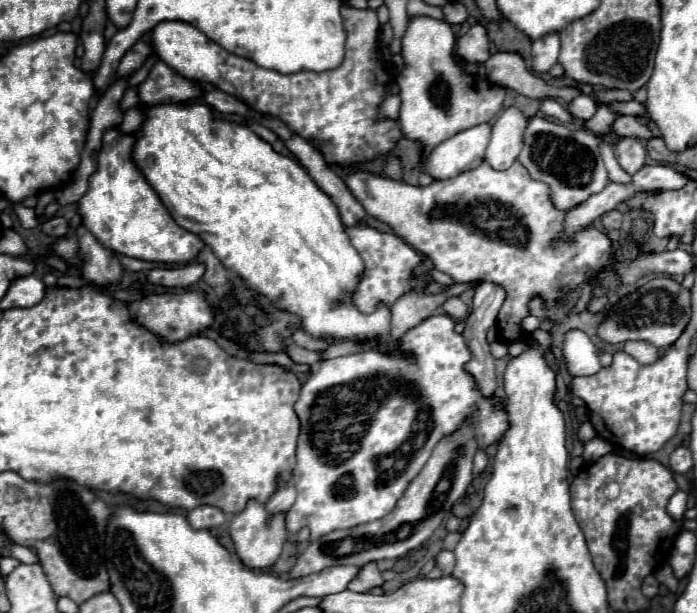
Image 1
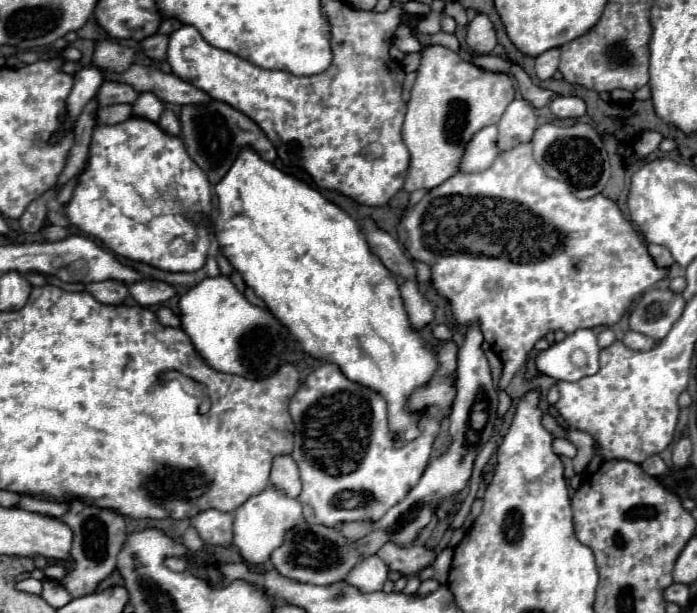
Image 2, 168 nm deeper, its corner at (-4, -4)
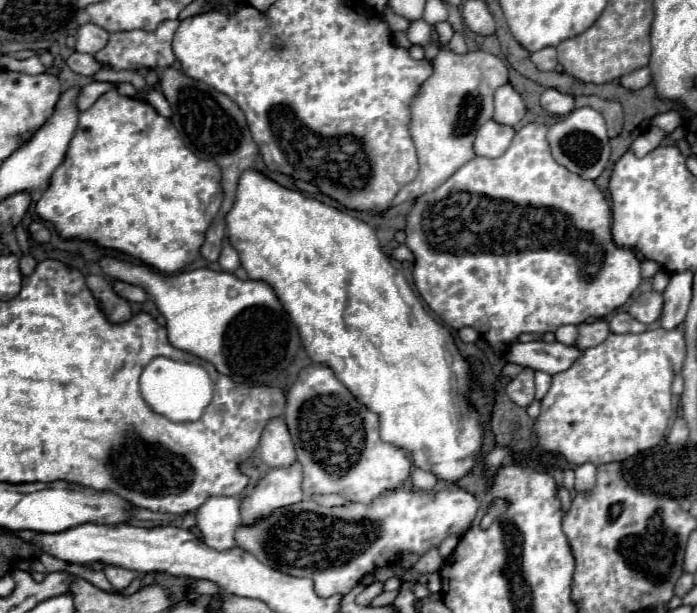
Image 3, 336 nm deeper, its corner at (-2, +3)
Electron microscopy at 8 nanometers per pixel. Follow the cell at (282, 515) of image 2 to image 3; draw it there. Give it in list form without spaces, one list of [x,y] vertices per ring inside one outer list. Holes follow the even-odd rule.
[[[297,461],[289,467],[269,469],[269,473],[257,483],[255,491],[247,499],[241,499],[241,521],[255,523],[255,519],[259,519],[259,515],[271,515],[271,511],[275,511],[275,507],[285,507],[285,505],[303,501],[305,495],[301,491],[301,481],[303,481],[303,469]]]

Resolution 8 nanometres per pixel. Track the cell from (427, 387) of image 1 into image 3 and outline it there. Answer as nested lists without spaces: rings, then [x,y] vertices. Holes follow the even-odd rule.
[[[309,365],[299,371],[295,383],[287,391],[285,421],[295,443],[297,461],[303,465],[303,491],[307,497],[313,493],[339,493],[347,501],[371,503],[371,499],[381,495],[385,489],[397,489],[411,473],[413,463],[407,453],[379,439],[377,415],[367,411],[367,407],[363,407],[347,391],[347,387],[343,387],[343,383],[335,379],[333,371],[327,365]]]

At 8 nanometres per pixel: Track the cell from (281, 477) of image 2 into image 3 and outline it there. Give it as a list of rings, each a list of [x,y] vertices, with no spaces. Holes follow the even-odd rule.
[[[273,417],[263,427],[259,439],[259,459],[267,467],[287,467],[295,461],[295,447],[283,417]]]

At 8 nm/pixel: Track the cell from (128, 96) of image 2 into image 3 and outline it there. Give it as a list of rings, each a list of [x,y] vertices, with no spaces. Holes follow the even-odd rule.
[[[97,81],[85,85],[79,91],[79,95],[77,95],[77,101],[75,101],[77,103],[77,109],[79,111],[87,111],[99,99],[99,95],[103,95],[105,91],[109,91],[111,87],[113,87],[113,83],[97,83]]]

